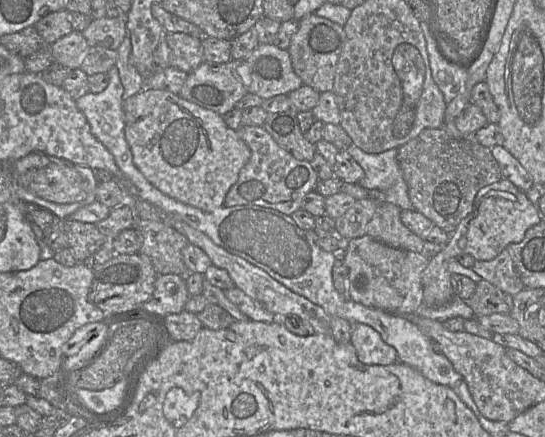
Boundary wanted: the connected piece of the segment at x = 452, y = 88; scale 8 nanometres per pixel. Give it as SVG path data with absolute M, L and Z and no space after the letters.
M420 22L425 36L431 75L446 104L464 90L468 70L446 62L438 53L425 22Z

